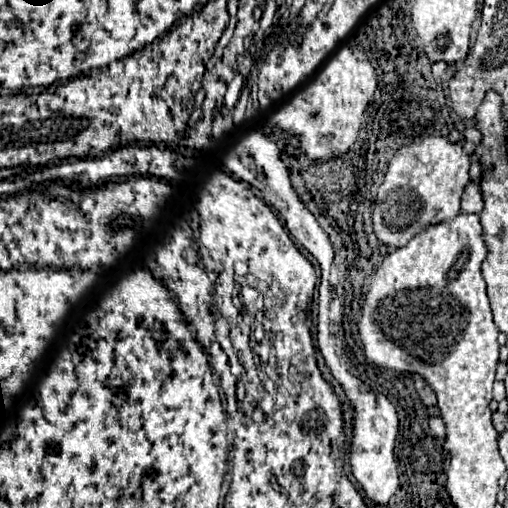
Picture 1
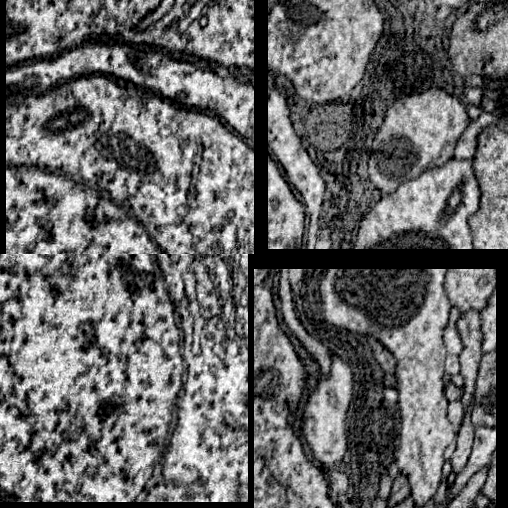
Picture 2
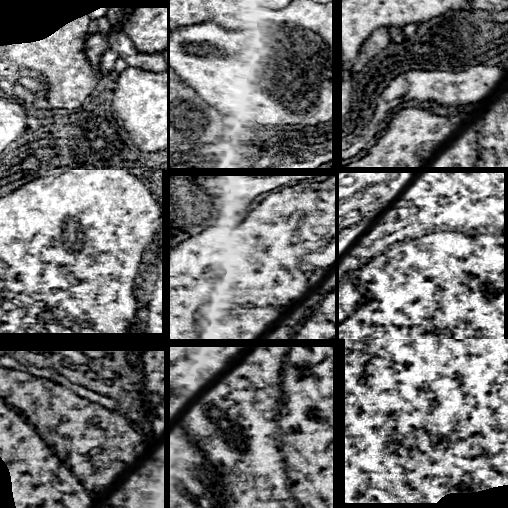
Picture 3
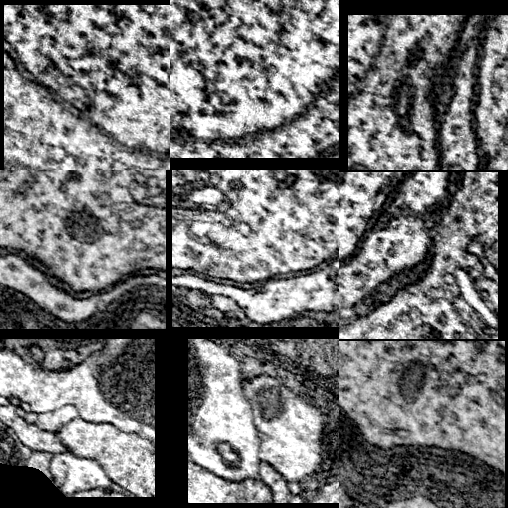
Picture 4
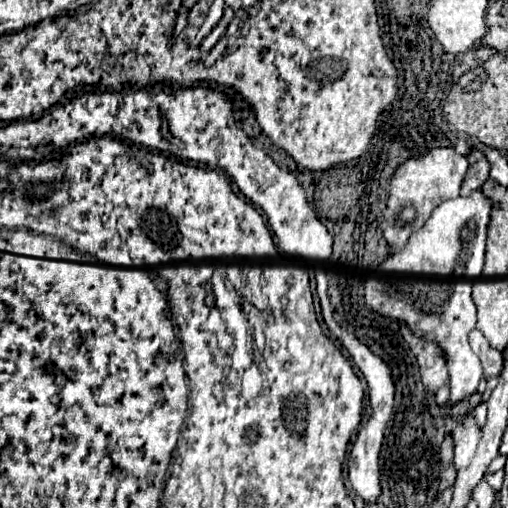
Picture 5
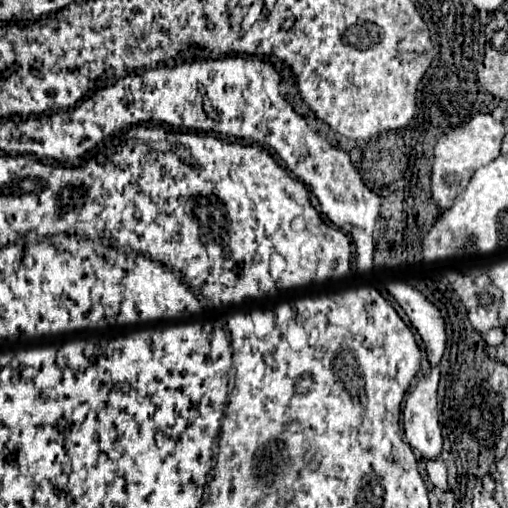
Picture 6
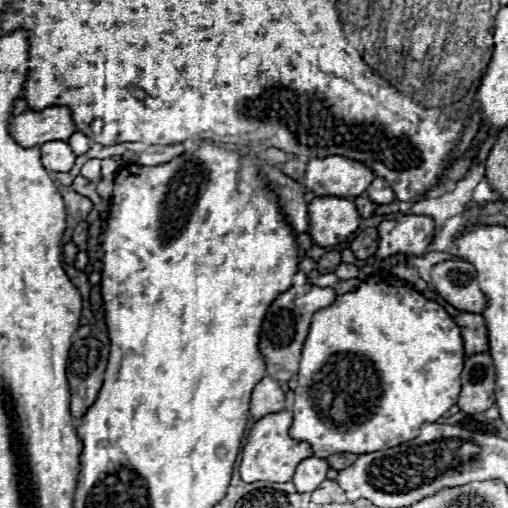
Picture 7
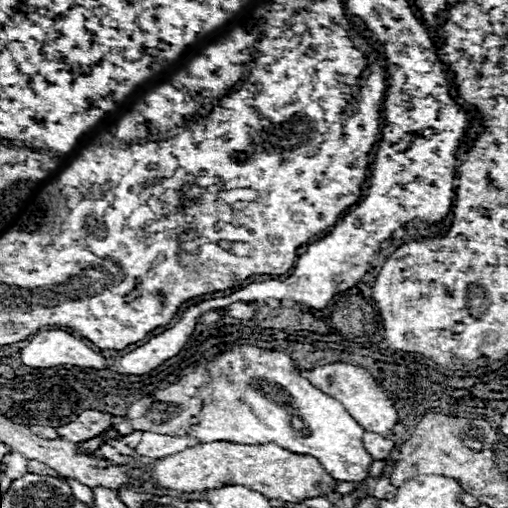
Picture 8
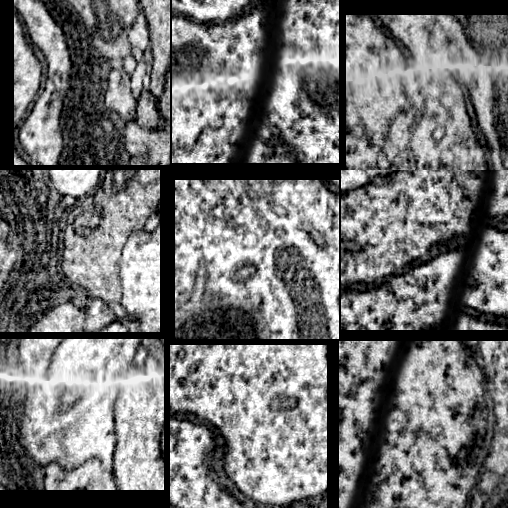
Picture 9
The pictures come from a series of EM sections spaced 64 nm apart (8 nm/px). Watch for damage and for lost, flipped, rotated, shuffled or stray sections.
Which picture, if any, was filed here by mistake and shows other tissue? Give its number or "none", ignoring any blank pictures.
7

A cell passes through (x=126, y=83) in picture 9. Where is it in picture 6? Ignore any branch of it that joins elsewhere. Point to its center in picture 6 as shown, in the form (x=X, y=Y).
(x=501, y=381)

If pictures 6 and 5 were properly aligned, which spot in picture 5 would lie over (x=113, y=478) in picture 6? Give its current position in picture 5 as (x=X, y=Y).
(x=55, y=493)

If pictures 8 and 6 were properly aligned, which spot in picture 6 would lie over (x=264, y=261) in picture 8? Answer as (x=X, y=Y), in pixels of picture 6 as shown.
(x=342, y=259)

